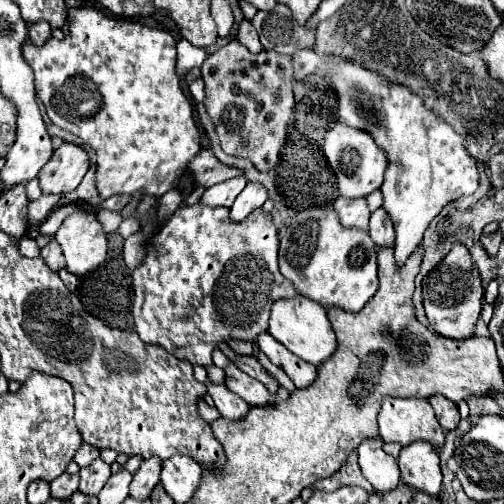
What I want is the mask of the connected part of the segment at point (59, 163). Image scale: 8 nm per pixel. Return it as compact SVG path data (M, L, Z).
M62 143L38 175L42 193L64 195L68 191L74 191L86 175L88 167L90 159L82 147L74 143Z

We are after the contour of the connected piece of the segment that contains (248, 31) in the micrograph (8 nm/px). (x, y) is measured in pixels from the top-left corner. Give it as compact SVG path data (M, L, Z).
M242 21L242 23L238 25L236 39L238 39L238 41L244 45L244 47L248 47L252 53L260 53L260 51L262 51L260 39L258 39L256 29L252 27L252 23L250 23L250 21Z

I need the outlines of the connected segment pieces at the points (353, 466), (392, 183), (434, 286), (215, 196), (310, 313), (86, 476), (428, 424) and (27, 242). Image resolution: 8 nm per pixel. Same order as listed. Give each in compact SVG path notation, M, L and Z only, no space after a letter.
M350 453L346 463L340 467L340 471L336 471L336 475L324 479L324 483L316 483L316 489L326 489L326 491L336 491L338 487L344 485L360 485L362 489L366 489L368 493L372 493L372 485L364 479L358 463L356 463L356 453Z
M300 49L292 55L292 69L296 81L308 75L326 77L338 99L338 121L370 133L376 145L386 153L388 169L380 189L384 195L384 209L396 231L394 259L396 265L402 267L422 243L422 235L430 221L448 203L472 195L478 187L478 165L468 153L464 137L438 113L430 111L410 87L384 79L360 63L338 55L320 57L312 49Z
M464 243L452 245L448 255L424 277L422 289L424 289L422 291L424 309L432 331L450 339L468 339L474 335L474 327L484 303L484 289L478 267L474 265L468 247L464 247Z
M234 177L228 179L216 187L210 187L208 191L204 191L200 203L208 205L208 207L232 207L234 199L240 195L240 191L246 187L246 179L244 177Z
M296 295L294 299L280 299L272 303L268 331L276 341L280 341L294 355L314 365L324 363L336 351L336 337L334 337L332 325L328 323L326 309L320 307L320 303L310 301L308 297L302 297L302 295Z
M94 459L88 467L80 469L80 491L84 495L98 495L110 477L110 465L102 459Z
M386 397L382 403L382 411L378 413L378 431L380 437L388 441L396 441L400 445L410 445L412 441L430 441L434 447L444 443L444 431L434 417L434 411L426 399L400 399L400 397Z
M24 237L24 239L18 241L18 251L20 251L20 255L24 255L24 257L38 257L38 255L40 255L40 247L38 247L36 241L30 239L30 237Z

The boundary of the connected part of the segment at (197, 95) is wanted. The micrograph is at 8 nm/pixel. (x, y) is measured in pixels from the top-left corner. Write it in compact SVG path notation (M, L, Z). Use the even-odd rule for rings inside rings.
M199 77L189 85L189 93L194 103L200 103L205 98L205 85L202 77Z

